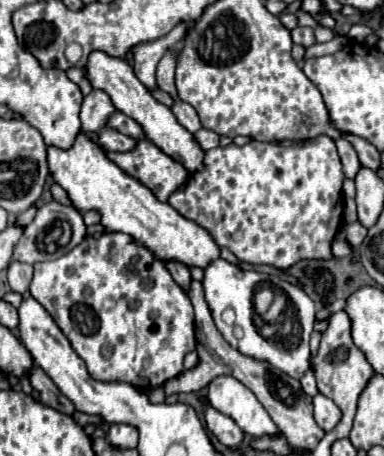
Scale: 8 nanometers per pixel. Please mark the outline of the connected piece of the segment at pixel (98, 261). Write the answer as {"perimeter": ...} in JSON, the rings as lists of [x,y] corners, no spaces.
{"perimeter":[[[107,232],[101,236],[89,236],[69,254],[51,262],[37,262],[31,296],[45,306],[71,342],[71,348],[87,364],[91,378],[99,382],[119,380],[131,382],[135,388],[151,390],[177,376],[183,370],[185,354],[195,350],[193,306],[187,292],[171,278],[165,264],[157,260],[151,250],[139,246],[139,242],[127,234]]]}

